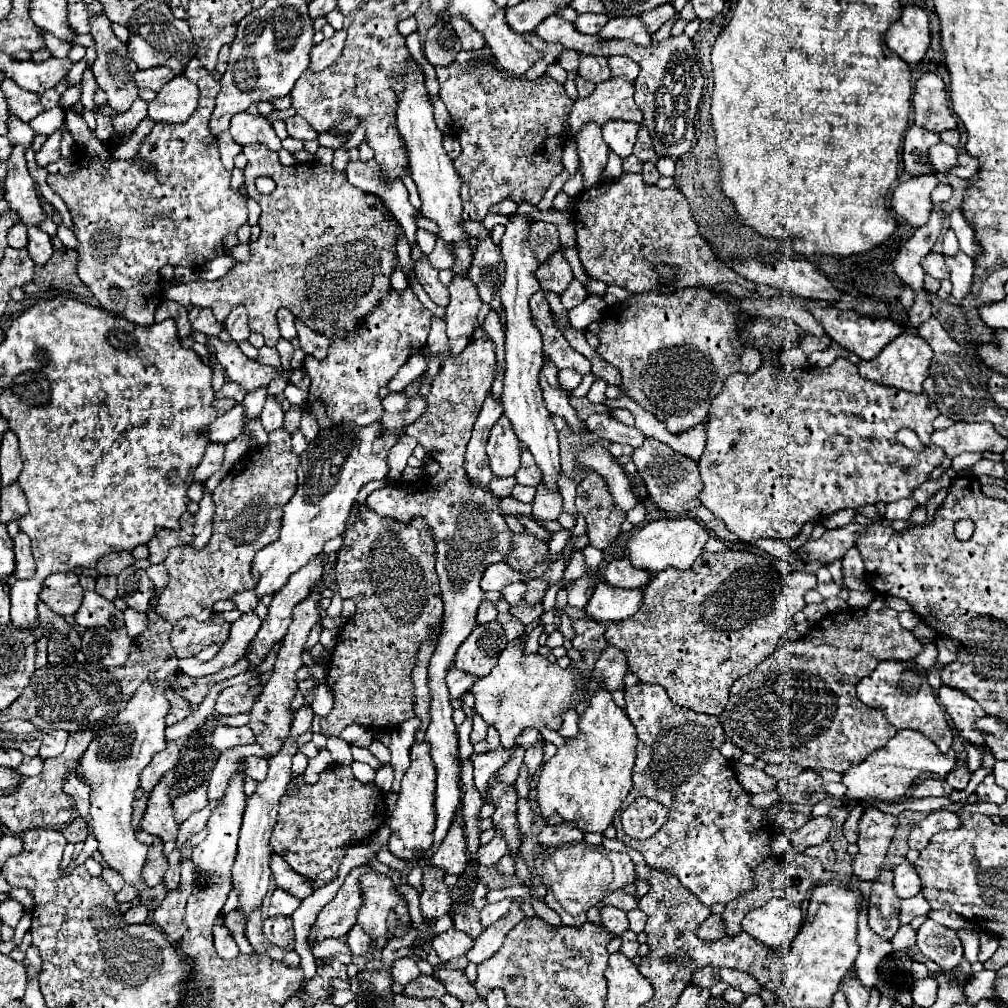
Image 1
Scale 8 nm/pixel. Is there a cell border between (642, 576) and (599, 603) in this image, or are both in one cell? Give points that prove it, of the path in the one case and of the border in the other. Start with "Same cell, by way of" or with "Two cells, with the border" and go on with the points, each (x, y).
Two cells, with the border (601, 581), (604, 581), (608, 586), (614, 588), (642, 589)

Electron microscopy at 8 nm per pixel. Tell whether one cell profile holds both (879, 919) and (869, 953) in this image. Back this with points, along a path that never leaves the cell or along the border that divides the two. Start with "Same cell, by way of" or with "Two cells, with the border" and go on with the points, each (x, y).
Two cells, with the border (867, 903), (867, 905), (869, 906), (868, 922), (870, 930), (878, 934), (878, 936), (884, 938), (884, 940), (892, 941)

